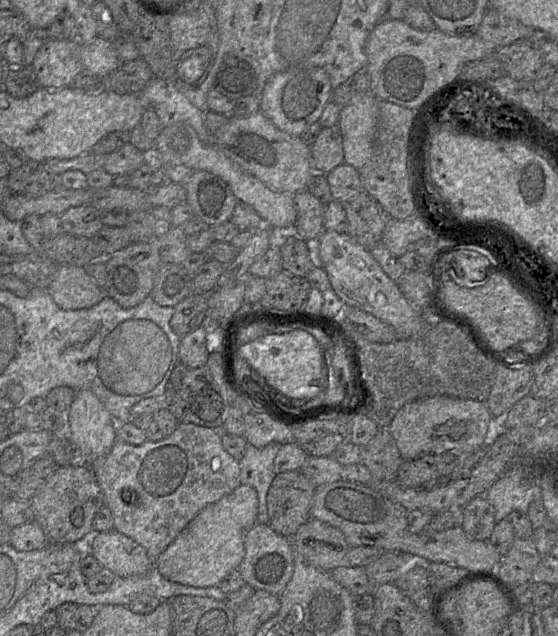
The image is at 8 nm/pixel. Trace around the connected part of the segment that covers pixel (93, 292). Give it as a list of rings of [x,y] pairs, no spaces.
[[[58,265],[47,291],[65,310],[90,308],[105,297],[104,288],[96,285],[85,268],[69,265]]]

